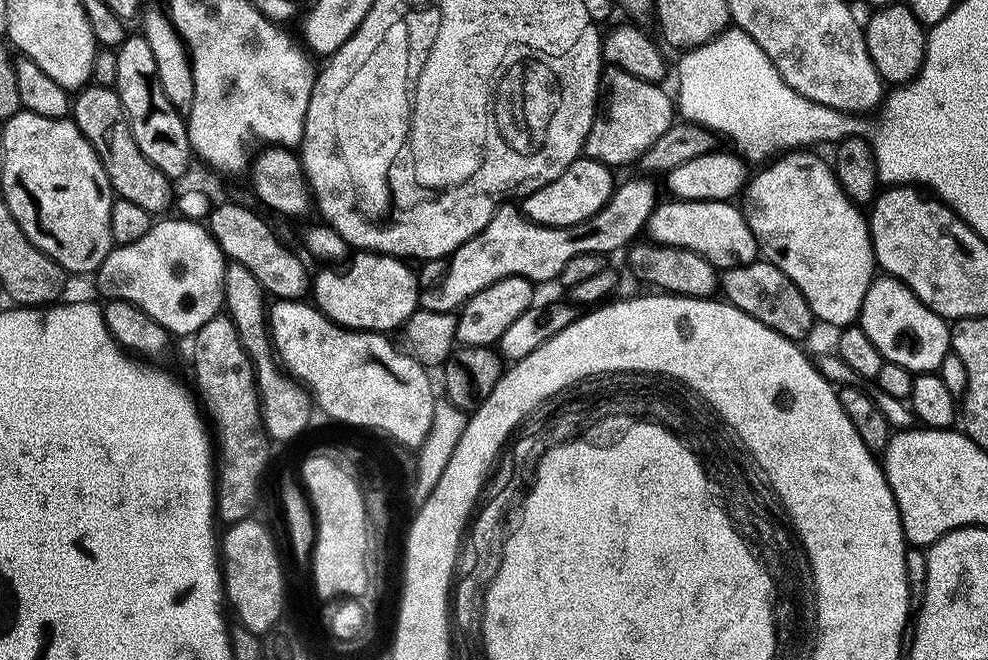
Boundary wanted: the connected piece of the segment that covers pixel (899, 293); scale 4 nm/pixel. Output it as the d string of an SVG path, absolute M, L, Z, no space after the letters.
M900 280L872 281L858 324L887 363L902 366L913 374L939 373L942 362L953 351L949 321L927 308Z

